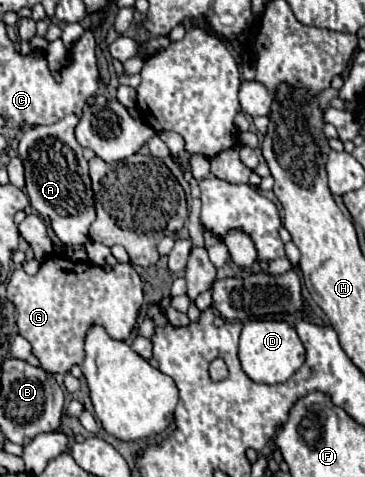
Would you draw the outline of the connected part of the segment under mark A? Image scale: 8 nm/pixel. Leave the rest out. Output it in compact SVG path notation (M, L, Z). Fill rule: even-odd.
M70 113L54 125L26 129L18 141L18 153L26 169L26 193L30 205L44 221L48 221L64 245L84 245L88 241L88 229L96 219L88 161L84 159L78 141L74 141L76 123L78 117Z

